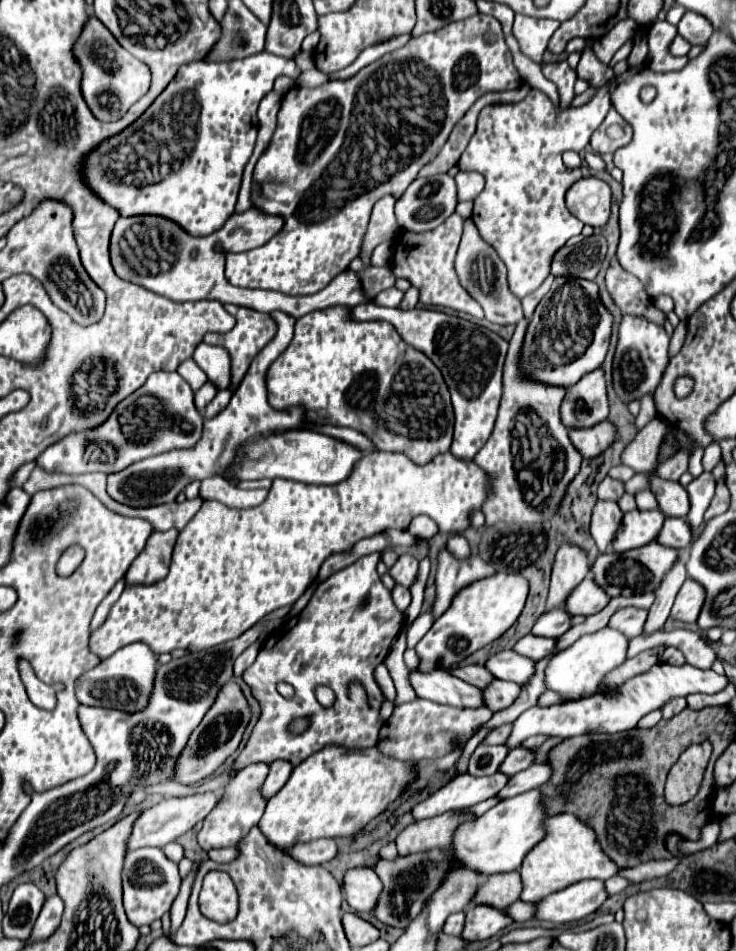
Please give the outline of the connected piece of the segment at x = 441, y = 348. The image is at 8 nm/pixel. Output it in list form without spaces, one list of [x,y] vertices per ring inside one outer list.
[[[366,303],[366,305],[356,305],[352,309],[352,317],[356,321],[384,319],[392,323],[408,345],[420,349],[432,359],[434,365],[438,365],[452,393],[452,405],[456,417],[454,443],[450,453],[458,459],[472,461],[476,453],[484,447],[494,429],[498,403],[502,397],[502,367],[508,351],[508,341],[490,329],[424,307],[390,309],[390,307],[378,307],[376,303],[374,305]]]

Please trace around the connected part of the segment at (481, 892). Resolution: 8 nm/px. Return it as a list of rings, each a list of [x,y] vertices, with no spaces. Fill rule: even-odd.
[[[518,871],[496,873],[490,875],[488,881],[484,881],[484,885],[478,889],[474,903],[506,909],[514,901],[520,901],[520,893],[522,893],[522,877]]]

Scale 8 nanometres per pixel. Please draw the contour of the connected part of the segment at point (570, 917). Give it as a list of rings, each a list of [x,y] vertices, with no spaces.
[[[580,881],[536,903],[536,919],[552,923],[574,923],[592,915],[606,899],[608,891],[604,881]]]

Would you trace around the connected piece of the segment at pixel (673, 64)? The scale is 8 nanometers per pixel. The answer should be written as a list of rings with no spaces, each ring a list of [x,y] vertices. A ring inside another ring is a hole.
[[[654,21],[650,25],[650,29],[648,29],[648,61],[646,61],[648,69],[652,69],[652,71],[680,71],[680,69],[686,67],[688,57],[674,57],[668,49],[670,43],[674,41],[676,33],[678,33],[676,27],[666,23],[666,21]]]

